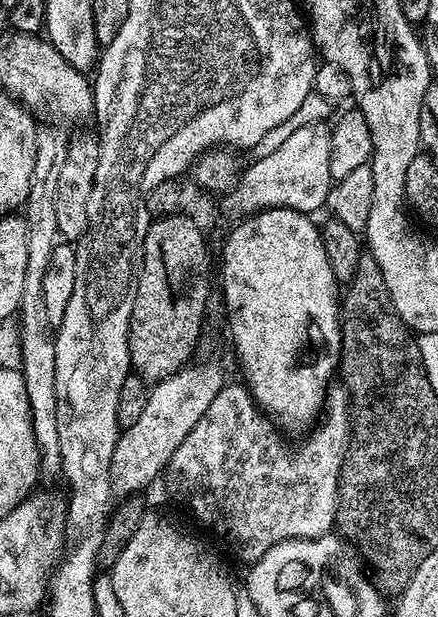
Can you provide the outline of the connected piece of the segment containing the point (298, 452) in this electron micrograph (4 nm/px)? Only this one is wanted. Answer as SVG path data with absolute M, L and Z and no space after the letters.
M224 383L223 388L217 394L217 398L213 398L213 402L209 402L209 410L205 410L205 414L201 414L201 422L197 422L197 426L193 426L193 430L189 430L189 438L185 438L185 442L181 442L181 446L177 446L177 452L169 458L165 469L165 481L167 480L167 488L208 528L211 532L216 532L241 559L246 562L254 562L260 560L265 554L265 550L269 550L273 546L277 546L277 542L285 542L286 540L317 540L320 536L326 536L335 528L335 515L337 514L337 506L339 505L339 479L341 478L341 470L343 463L347 457L347 448L351 445L351 418L353 409L349 403L346 387L332 387L328 391L325 401L325 411L322 413L321 419L317 426L310 429L311 436L304 435L299 445L296 446L295 452L289 445L283 441L284 433L280 431L274 420L256 404L255 399L251 397L251 392L242 383L231 384Z

